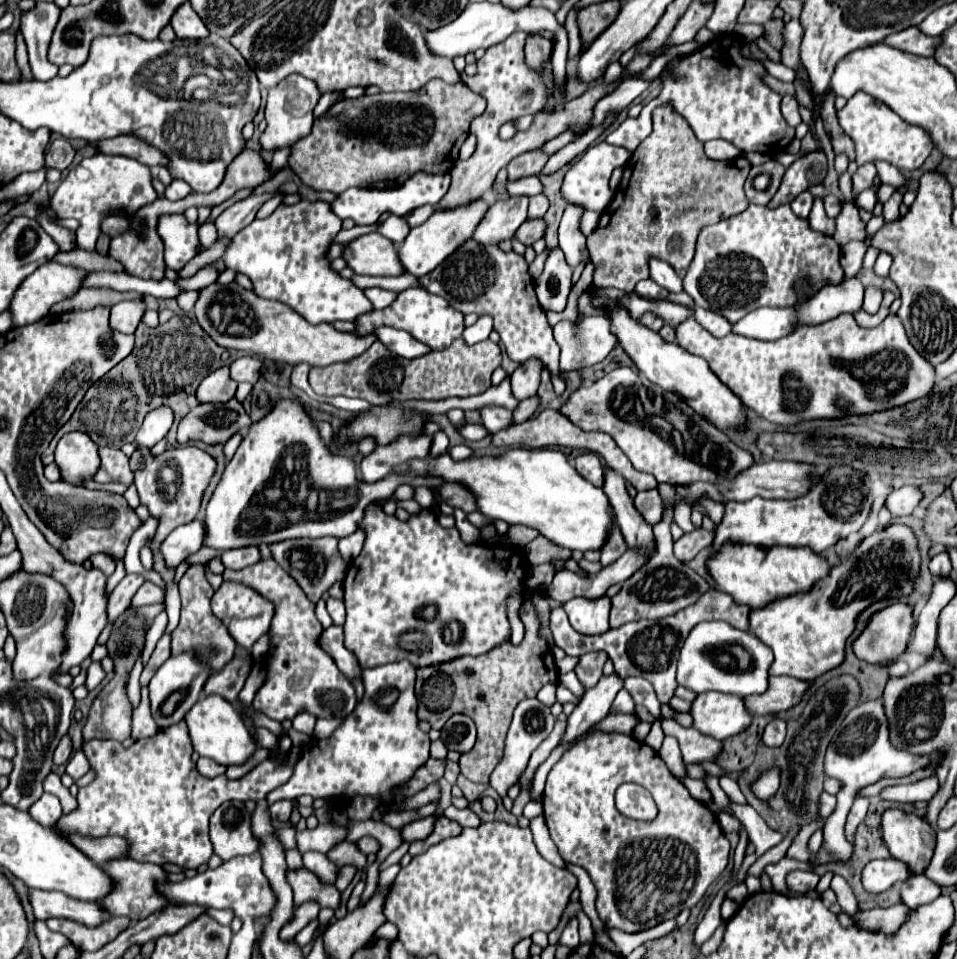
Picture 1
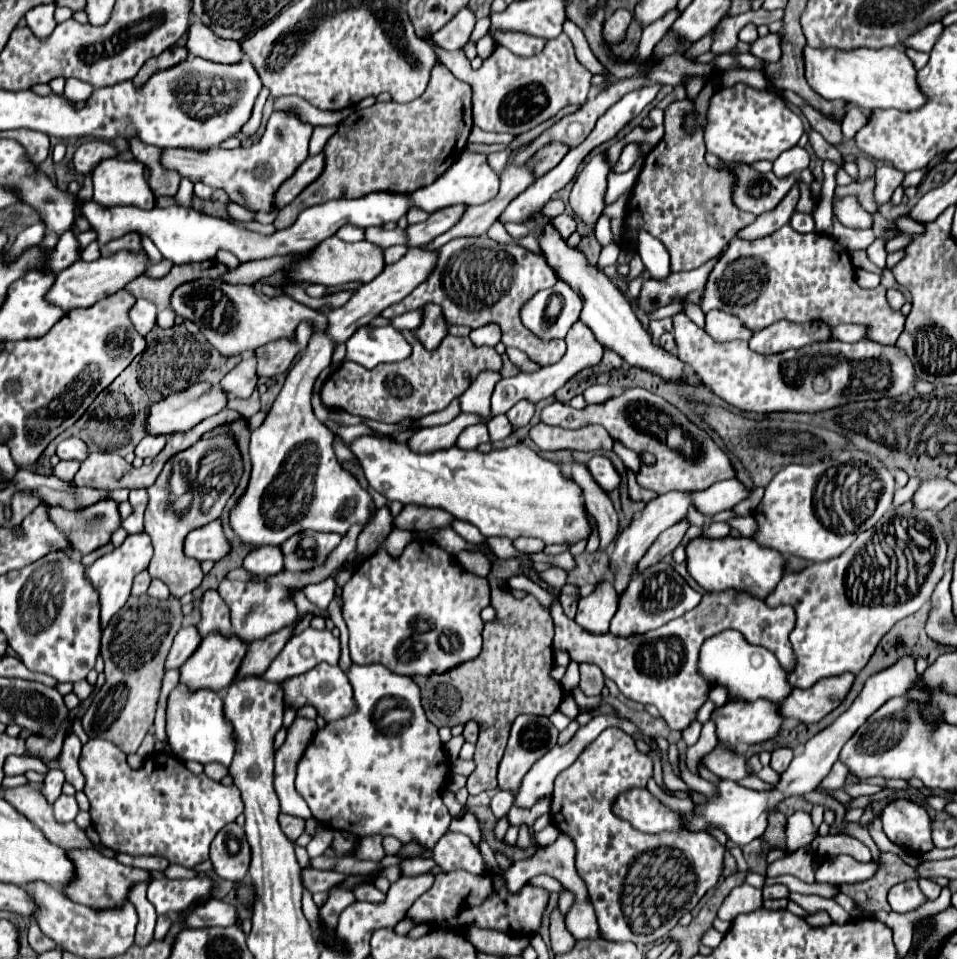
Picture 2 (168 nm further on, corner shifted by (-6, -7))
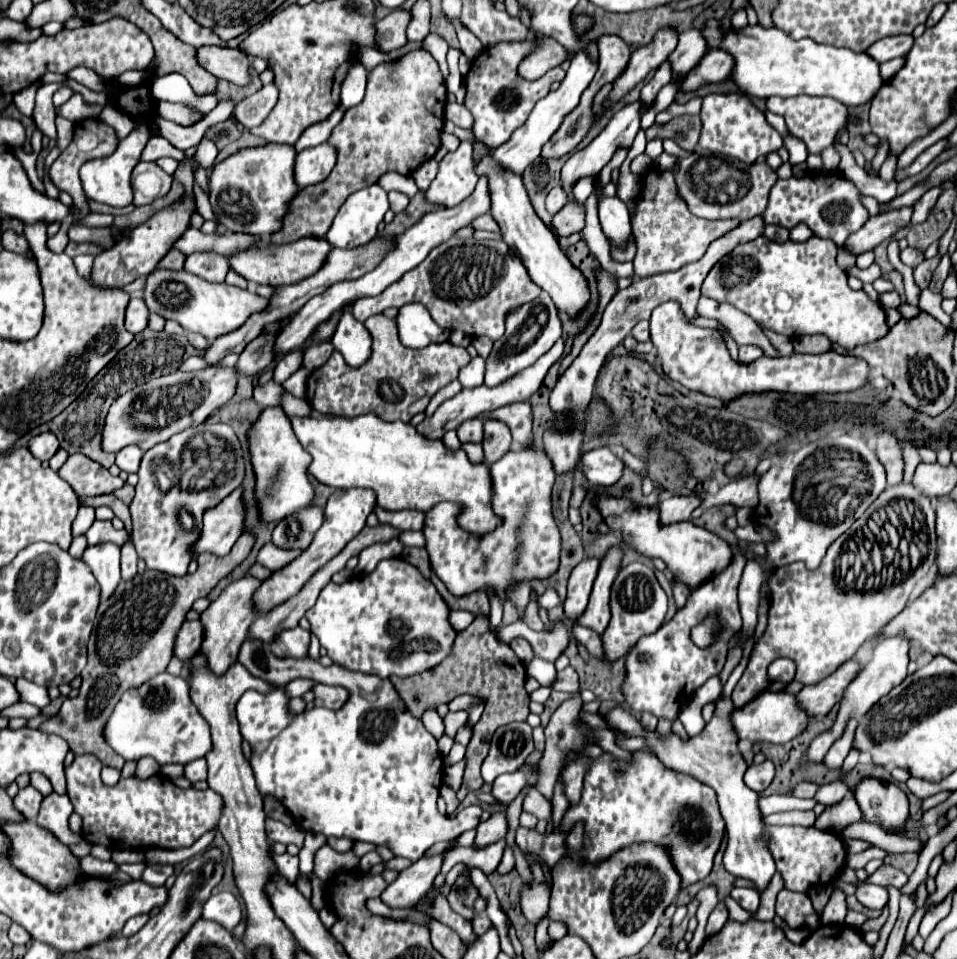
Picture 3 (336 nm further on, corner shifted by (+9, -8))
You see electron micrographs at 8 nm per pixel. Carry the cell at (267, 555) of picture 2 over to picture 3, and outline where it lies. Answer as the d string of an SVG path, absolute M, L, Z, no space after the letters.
M266 543L258 551L256 563L260 563L262 567L274 571L274 569L280 569L280 567L288 565L296 555L300 555L300 551L284 551L284 549L278 549L274 543Z

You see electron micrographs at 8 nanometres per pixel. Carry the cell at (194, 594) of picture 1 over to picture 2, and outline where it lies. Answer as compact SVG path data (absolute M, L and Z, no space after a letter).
M207 590L201 600L201 622L197 624L197 628L201 636L211 634L213 630L219 630L225 636L233 634L227 604L221 600L221 596L215 590Z

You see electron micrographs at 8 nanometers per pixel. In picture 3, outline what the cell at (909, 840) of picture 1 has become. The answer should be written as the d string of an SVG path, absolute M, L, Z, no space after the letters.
M864 779L854 791L866 823L880 825L886 833L904 833L908 813L908 799L894 783Z

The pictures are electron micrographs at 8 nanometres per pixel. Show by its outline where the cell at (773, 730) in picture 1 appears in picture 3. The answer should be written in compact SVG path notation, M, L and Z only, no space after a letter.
M768 759L760 765L750 765L744 775L746 785L758 793L764 791L772 783L772 779L774 779L774 763Z

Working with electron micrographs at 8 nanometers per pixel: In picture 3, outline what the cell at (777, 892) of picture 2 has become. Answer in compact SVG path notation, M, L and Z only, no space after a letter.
M734 887L730 891L730 897L734 897L744 909L748 911L756 911L758 905L760 905L760 893L752 891L752 889L740 889L740 887Z

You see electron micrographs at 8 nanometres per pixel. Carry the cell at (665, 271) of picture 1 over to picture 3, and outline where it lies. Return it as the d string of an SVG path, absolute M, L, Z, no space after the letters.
M606 197L598 201L598 213L604 235L620 249L626 249L632 239L630 213L624 201L618 197Z

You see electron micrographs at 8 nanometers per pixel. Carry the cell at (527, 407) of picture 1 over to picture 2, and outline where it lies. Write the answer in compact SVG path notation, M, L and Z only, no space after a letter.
M495 416L491 422L487 422L487 430L489 430L491 442L503 440L511 434L511 422L505 416Z

